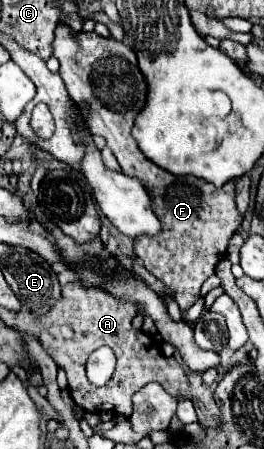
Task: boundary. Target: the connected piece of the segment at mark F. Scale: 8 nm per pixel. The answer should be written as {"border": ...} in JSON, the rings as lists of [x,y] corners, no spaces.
{"border":[[[59,25],[55,31],[53,55],[61,63],[59,75],[73,101],[79,105],[89,103],[87,125],[91,133],[103,135],[123,173],[137,177],[151,195],[153,211],[161,221],[161,233],[157,237],[135,237],[133,253],[143,261],[147,271],[175,289],[175,301],[181,307],[181,313],[185,313],[201,297],[199,291],[203,281],[215,271],[219,257],[227,251],[231,235],[243,221],[235,207],[235,181],[215,187],[205,179],[177,177],[157,167],[141,153],[131,137],[131,127],[145,103],[147,85],[129,45],[113,37],[99,37],[95,31],[79,33],[79,41],[75,41],[71,31],[65,25]]]}

